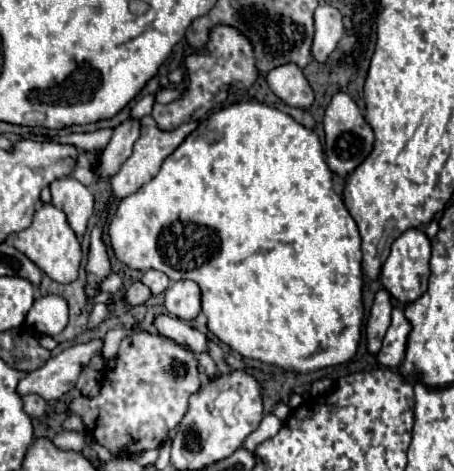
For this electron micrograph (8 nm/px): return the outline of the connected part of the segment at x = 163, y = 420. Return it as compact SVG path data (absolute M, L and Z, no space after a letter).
M133 333L121 341L117 365L113 371L103 373L101 393L99 397L79 397L71 403L71 413L83 417L87 431L101 445L105 445L113 455L119 453L137 453L143 449L157 449L161 441L157 437L167 437L173 427L179 425L181 417L187 409L189 395L197 393L199 377L197 377L197 359L191 351L179 347L173 339L165 339L163 335L149 333Z

